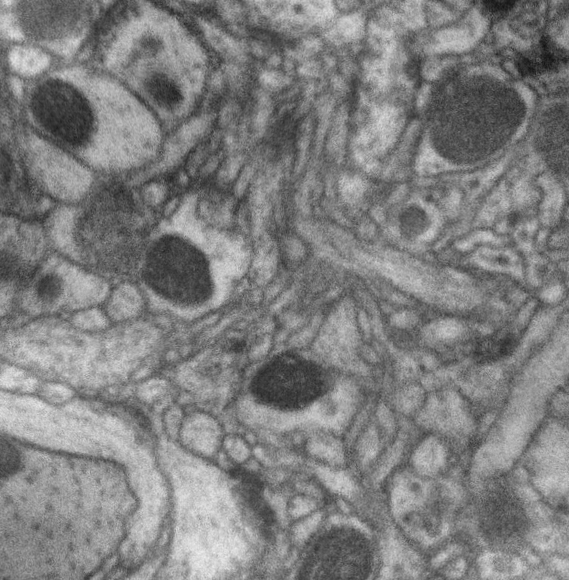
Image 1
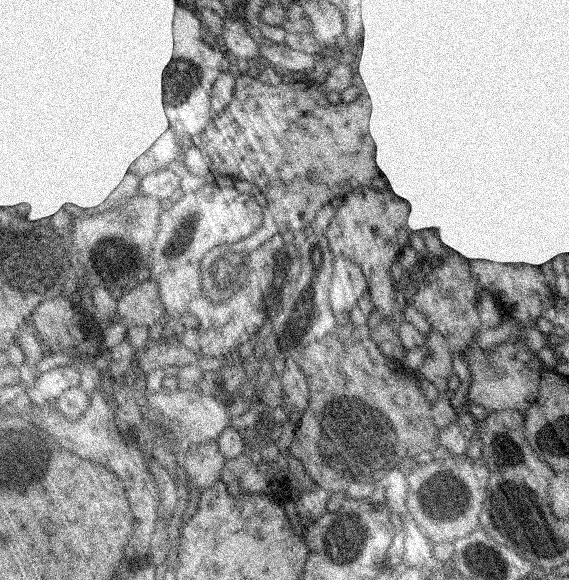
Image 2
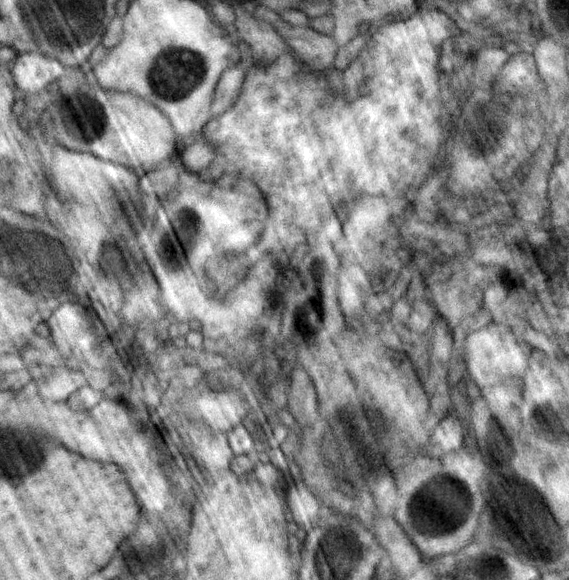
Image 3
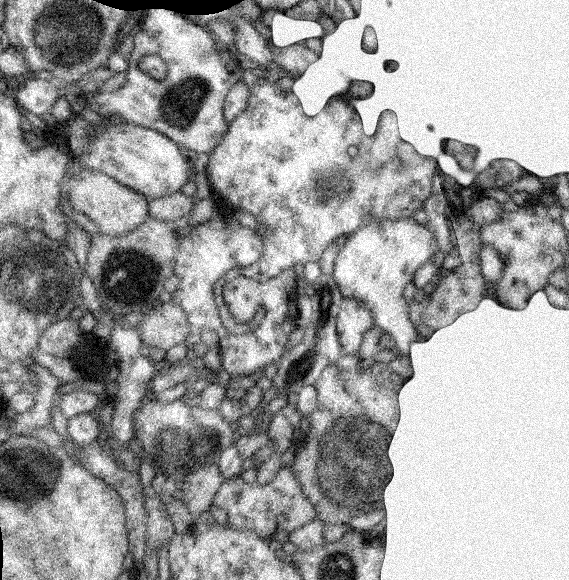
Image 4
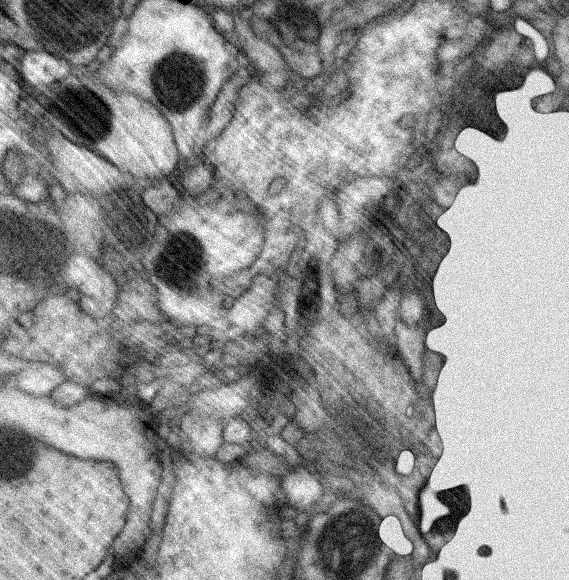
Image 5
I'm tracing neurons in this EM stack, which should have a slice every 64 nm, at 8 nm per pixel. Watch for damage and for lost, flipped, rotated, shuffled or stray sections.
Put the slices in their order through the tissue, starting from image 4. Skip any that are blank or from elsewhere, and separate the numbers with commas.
4, 2, 3, 5, 1

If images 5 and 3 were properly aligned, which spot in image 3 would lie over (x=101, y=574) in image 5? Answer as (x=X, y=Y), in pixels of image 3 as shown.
(x=106, y=575)

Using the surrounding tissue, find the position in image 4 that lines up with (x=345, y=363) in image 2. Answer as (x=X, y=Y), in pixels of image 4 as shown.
(x=352, y=386)

